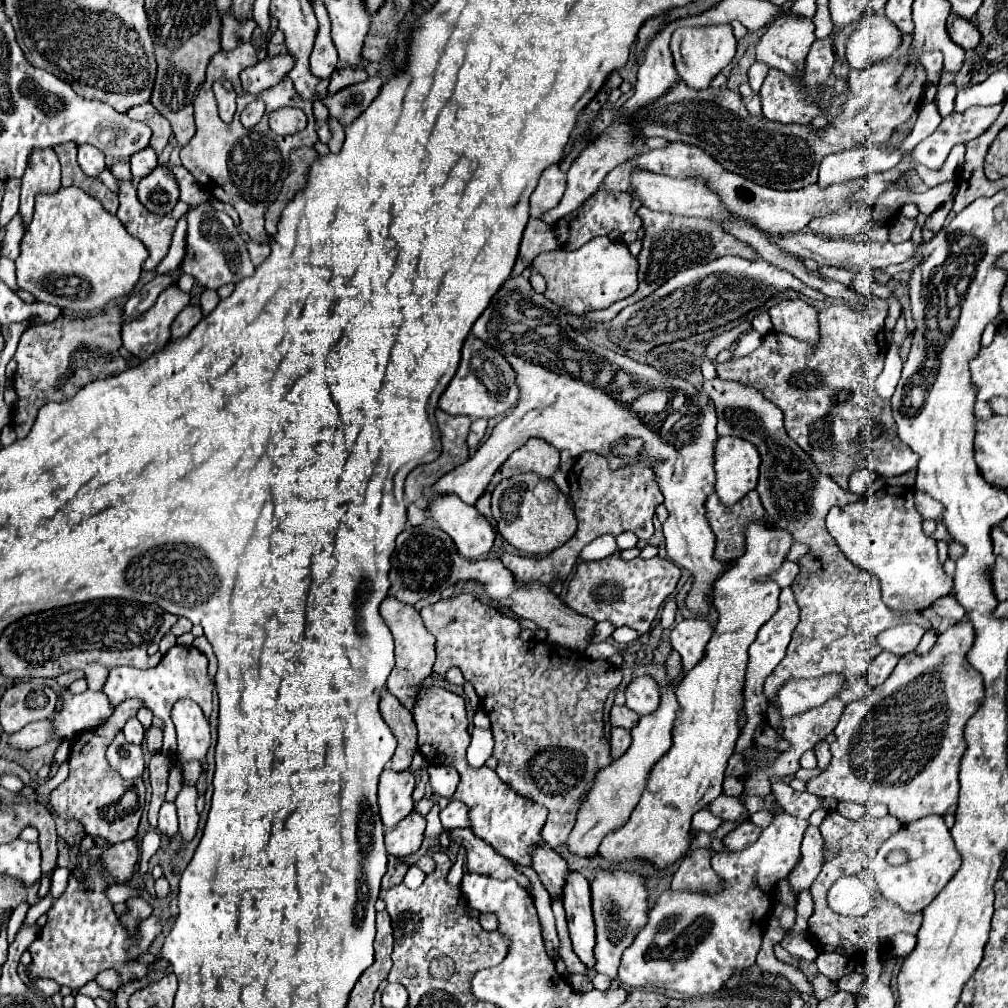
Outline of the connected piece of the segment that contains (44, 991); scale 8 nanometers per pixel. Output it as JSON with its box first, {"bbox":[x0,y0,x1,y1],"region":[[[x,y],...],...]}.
{"bbox":[33,979,59,997],"region":[[[37,979],[37,981],[33,981],[33,985],[45,997],[53,997],[55,993],[59,993],[59,985],[53,979]]]}

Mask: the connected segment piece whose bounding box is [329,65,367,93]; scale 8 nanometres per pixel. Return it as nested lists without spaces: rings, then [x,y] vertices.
[[[341,67],[341,69],[337,69],[333,75],[331,75],[331,83],[329,83],[329,91],[331,93],[337,93],[339,89],[343,89],[343,87],[347,87],[347,85],[353,85],[353,83],[359,83],[359,81],[365,81],[367,79],[367,71],[365,69],[361,69],[361,67],[357,67],[357,69],[353,69],[353,67]]]

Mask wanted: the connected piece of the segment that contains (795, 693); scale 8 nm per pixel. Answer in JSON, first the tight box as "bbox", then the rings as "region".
{"bbox":[775,675,843,717],"region":[[[827,675],[819,679],[791,679],[785,687],[779,689],[775,703],[779,705],[783,717],[791,717],[811,707],[823,705],[841,689],[843,679],[837,675]]]}

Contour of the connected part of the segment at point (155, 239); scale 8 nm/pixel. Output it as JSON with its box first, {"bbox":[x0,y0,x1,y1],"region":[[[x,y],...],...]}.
{"bbox":[117,181,175,271],"region":[[[119,181],[119,209],[117,217],[125,225],[125,229],[141,239],[149,249],[149,257],[143,263],[143,271],[153,271],[159,261],[167,255],[171,245],[171,235],[175,229],[175,219],[159,217],[143,209],[137,199],[137,189],[133,181]]]}

